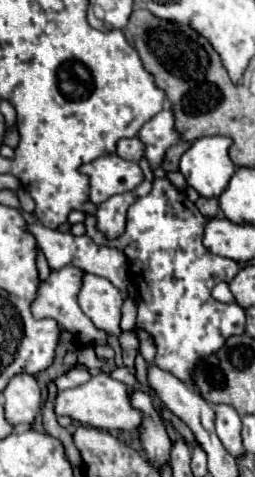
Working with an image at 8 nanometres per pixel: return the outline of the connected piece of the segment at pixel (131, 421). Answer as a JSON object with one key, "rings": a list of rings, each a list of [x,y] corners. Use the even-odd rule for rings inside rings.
{"rings":[[[100,371],[96,377],[92,377],[88,383],[80,387],[60,391],[56,397],[56,415],[68,415],[82,425],[90,425],[96,429],[108,429],[108,431],[114,431],[114,429],[136,431],[140,429],[140,423],[144,417],[130,403],[130,387],[124,385],[122,381],[112,379],[104,371]]]}

